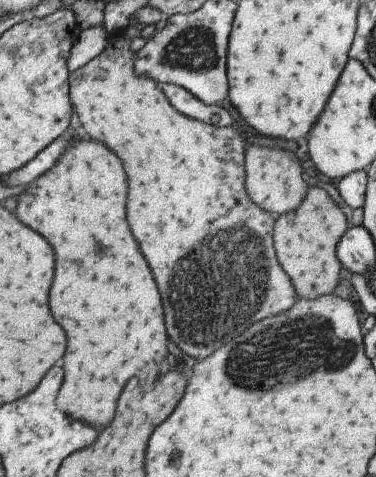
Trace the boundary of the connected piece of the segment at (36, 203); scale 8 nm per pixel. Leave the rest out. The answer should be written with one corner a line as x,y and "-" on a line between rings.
75,139
53,165
53,169
41,175
41,179
31,189
19,195
17,207
19,219
23,219
23,223
41,235
47,235
57,253
57,275
55,287
51,289
51,309
69,335
65,367
67,371
75,371
75,377
69,381
65,379
59,405
69,415
101,427
107,427
107,421
111,421
115,401
123,385
135,377
143,365
147,365
147,369
151,365
159,367
167,355
159,293
149,267
125,223
125,189
127,185
121,163
105,147
105,143
93,139

